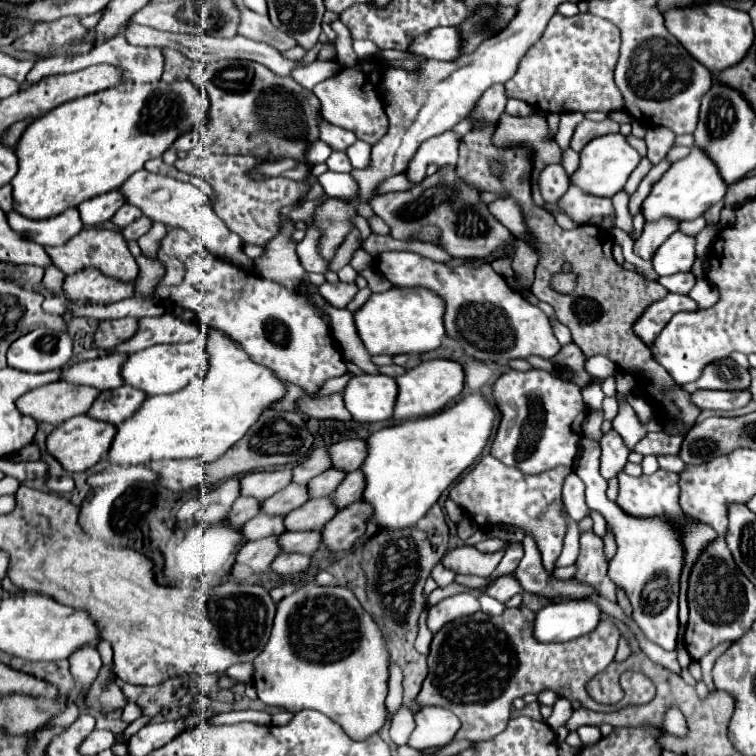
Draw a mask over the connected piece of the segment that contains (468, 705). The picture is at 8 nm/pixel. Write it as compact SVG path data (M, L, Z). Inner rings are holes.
M525 606L509 608L501 616L489 616L485 612L475 612L475 614L469 614L469 616L463 616L463 618L457 618L457 620L445 624L433 636L431 650L427 656L429 674L427 674L423 688L417 694L415 702L419 706L435 704L435 706L449 708L457 718L461 718L461 730L457 732L457 736L453 740L467 738L467 740L479 742L479 740L489 740L489 738L497 736L499 732L503 732L507 728L507 722L511 718L513 700L521 698L525 694L537 694L545 688L555 690L561 698L579 700L581 706L595 710L595 712L617 712L625 706L641 706L641 704L647 704L649 700L653 700L655 686L641 672L623 672L621 674L621 688L623 688L625 696L615 706L599 704L589 696L589 692L585 688L587 682L595 674L603 672L613 662L613 656L617 652L617 642L619 642L621 634L613 622L601 622L589 636L581 636L581 638L569 640L565 644L539 644L533 638L533 620L535 620L535 614ZM569 648L579 648L579 650L569 658Z

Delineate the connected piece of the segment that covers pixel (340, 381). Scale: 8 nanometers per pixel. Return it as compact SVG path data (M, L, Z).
M349 374L341 376L341 378L333 378L333 380L327 380L327 384L323 386L323 390L321 390L317 396L323 396L323 394L331 394L331 392L343 392L349 380L351 380L351 376L349 376Z

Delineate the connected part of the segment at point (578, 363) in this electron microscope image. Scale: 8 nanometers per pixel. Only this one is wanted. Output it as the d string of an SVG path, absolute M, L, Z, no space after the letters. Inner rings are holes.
M569 342L565 346L561 346L561 350L553 356L553 358L541 358L541 356L529 356L527 362L533 368L543 368L549 370L551 374L563 378L563 380L571 380L575 384L579 384L581 388L593 380L593 376L589 376L583 368L585 362L585 354L577 348L575 342Z

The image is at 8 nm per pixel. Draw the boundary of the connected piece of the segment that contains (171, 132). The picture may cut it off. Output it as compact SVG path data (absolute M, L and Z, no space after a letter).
M161 80L155 84L125 82L103 92L95 92L85 98L61 104L53 112L45 112L25 128L15 146L19 162L17 176L13 176L11 180L15 212L33 220L45 220L59 216L61 212L69 210L69 206L75 208L83 200L117 190L133 172L141 170L147 160L161 156L179 134L193 128L205 132L209 118L207 112L207 94L197 90L187 80L173 84L165 84Z

